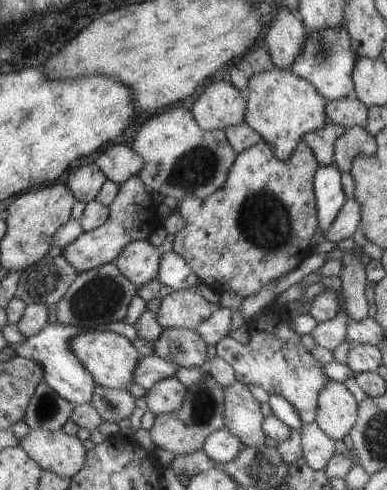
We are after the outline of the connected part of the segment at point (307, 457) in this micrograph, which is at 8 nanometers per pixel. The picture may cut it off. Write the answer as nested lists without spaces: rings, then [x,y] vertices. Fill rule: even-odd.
[[[315,422],[302,425],[298,434],[304,461],[311,469],[324,471],[326,464],[335,454],[333,446],[335,441],[328,438]]]

